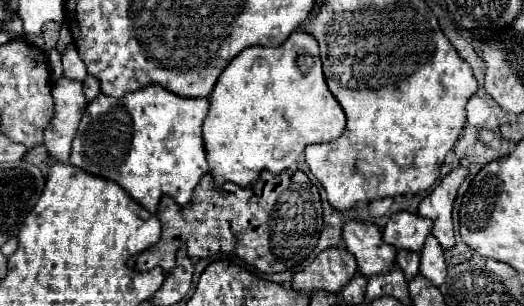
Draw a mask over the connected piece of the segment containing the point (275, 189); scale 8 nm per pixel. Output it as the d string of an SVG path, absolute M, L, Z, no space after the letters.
M284 170L278 176L262 172L252 188L224 184L222 190L214 188L212 174L204 174L194 190L194 198L186 206L178 206L172 198L164 196L156 216L162 226L182 230L190 258L236 254L268 274L302 266L320 236L318 188L302 170Z

